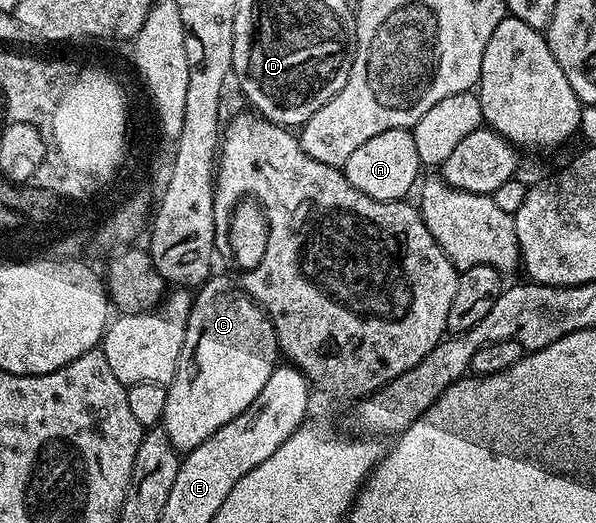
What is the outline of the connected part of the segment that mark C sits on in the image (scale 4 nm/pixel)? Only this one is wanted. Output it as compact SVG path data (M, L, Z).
M218 273L209 277L201 287L197 288L191 300L188 328L185 329L184 346L180 353L180 360L177 361L176 376L173 377L173 380L166 387L168 398L165 401L164 417L162 418L161 426L163 431L166 432L166 436L169 437L169 441L174 449L180 453L191 451L196 445L200 445L206 441L212 433L216 433L221 425L226 425L228 421L232 421L232 418L239 416L256 399L257 394L264 389L264 384L277 367L279 359L280 352L275 327L272 325L265 311L243 291L241 284L236 279L233 280L228 275L218 275Z

